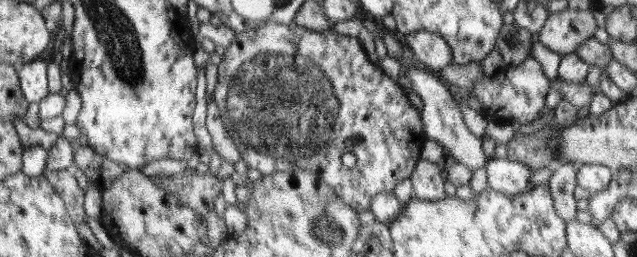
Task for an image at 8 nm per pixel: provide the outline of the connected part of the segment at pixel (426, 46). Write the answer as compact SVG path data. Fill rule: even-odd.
M415 30L400 36L409 55L421 66L439 71L452 63L452 50L447 41L434 32Z

